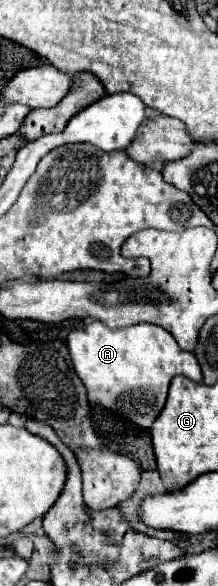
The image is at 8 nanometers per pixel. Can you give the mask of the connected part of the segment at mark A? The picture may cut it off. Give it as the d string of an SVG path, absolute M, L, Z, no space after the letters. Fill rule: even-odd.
M93 321L85 329L69 333L67 347L75 373L87 387L89 401L99 403L145 429L151 427L161 413L169 383L175 375L201 381L201 367L195 355L183 351L175 337L159 325L137 323L127 329L111 329L101 321Z

